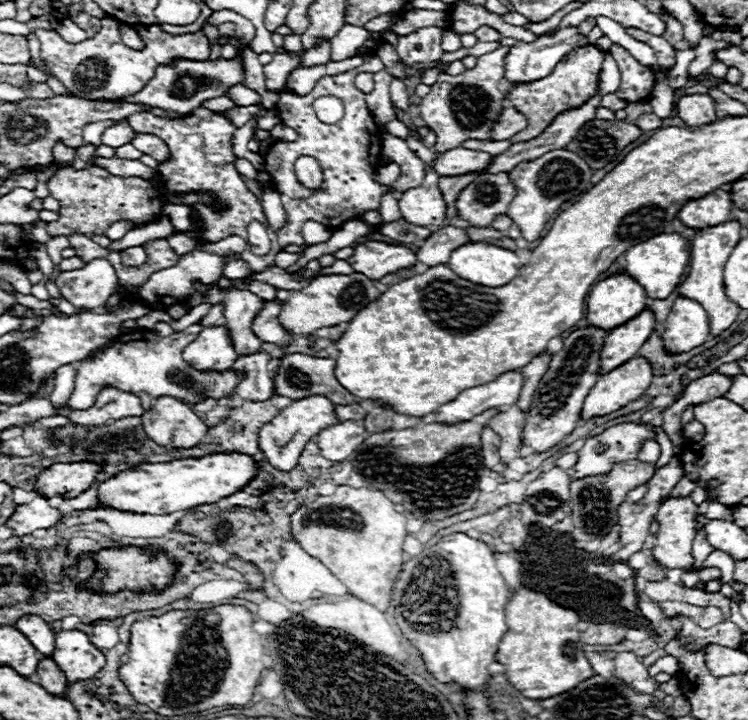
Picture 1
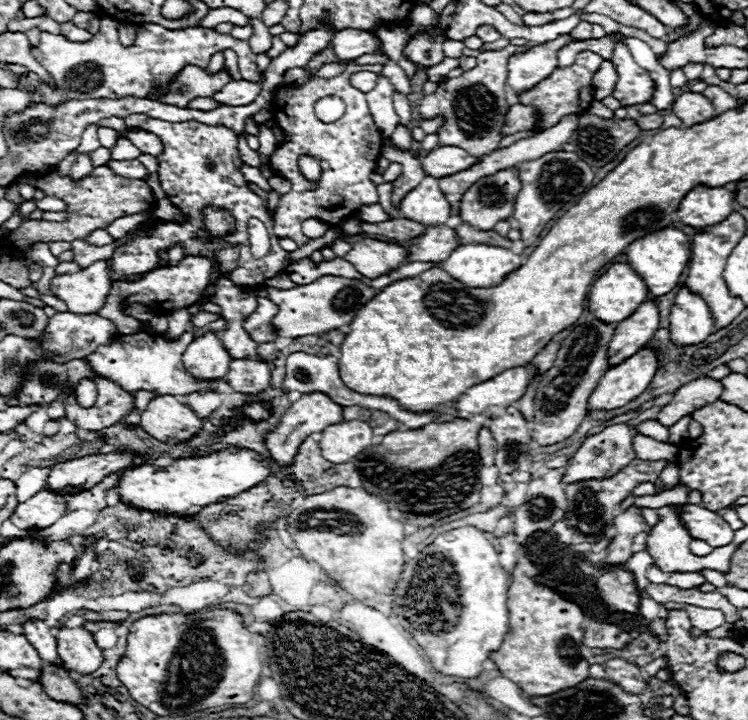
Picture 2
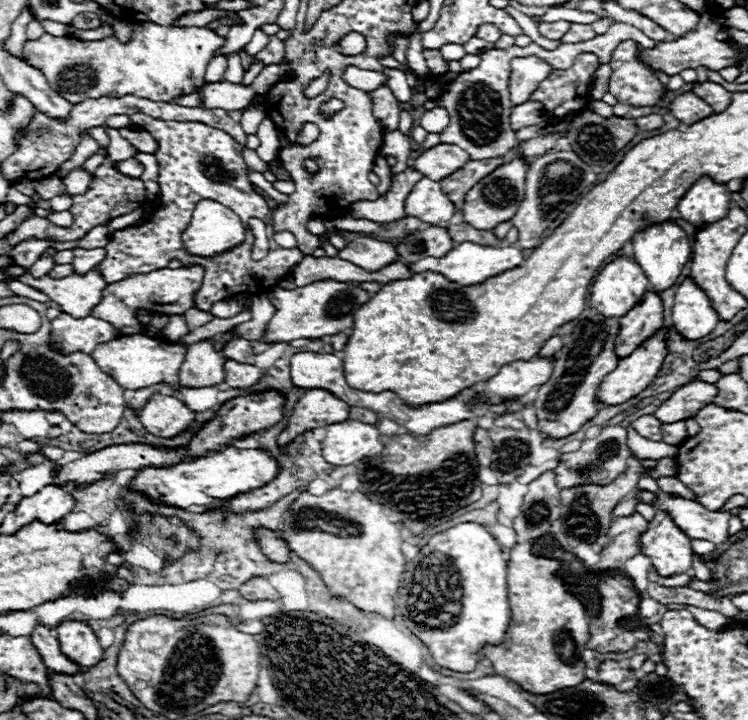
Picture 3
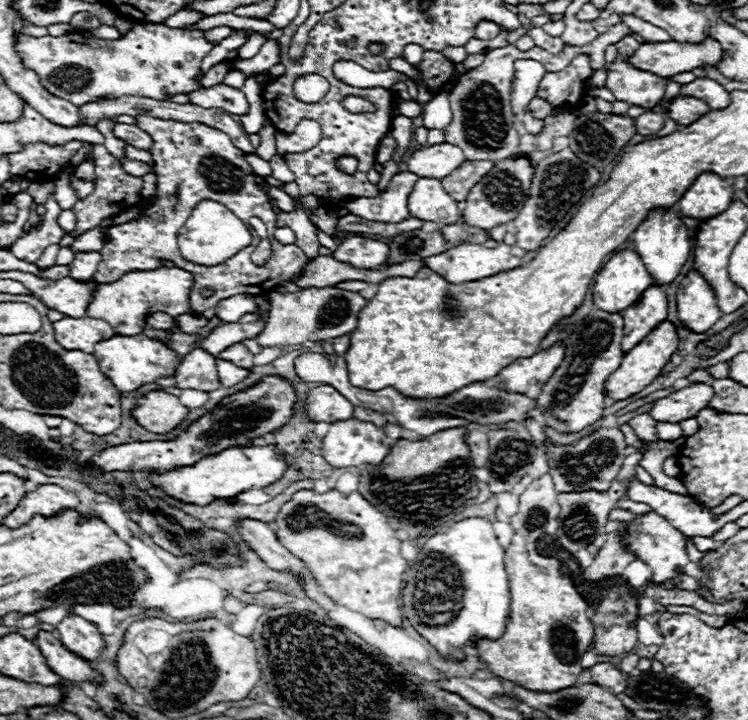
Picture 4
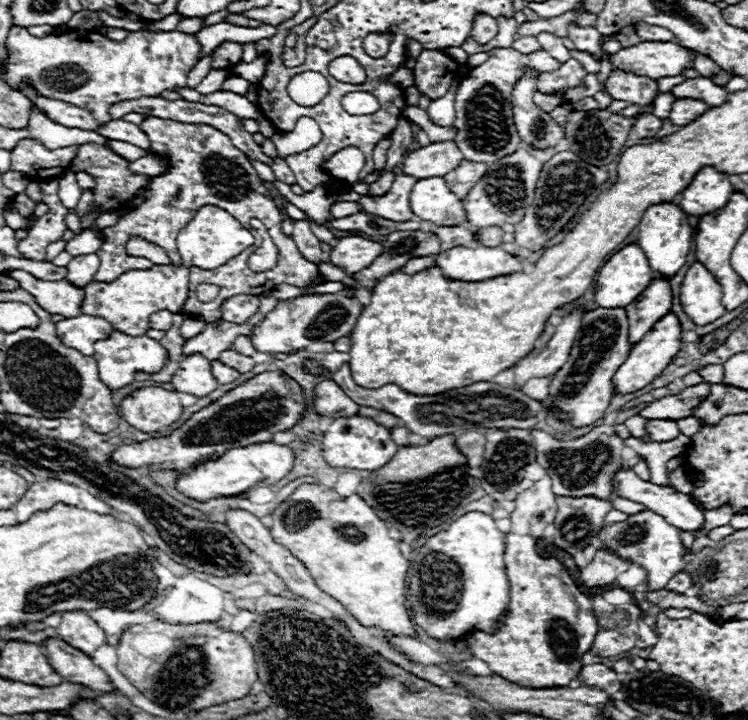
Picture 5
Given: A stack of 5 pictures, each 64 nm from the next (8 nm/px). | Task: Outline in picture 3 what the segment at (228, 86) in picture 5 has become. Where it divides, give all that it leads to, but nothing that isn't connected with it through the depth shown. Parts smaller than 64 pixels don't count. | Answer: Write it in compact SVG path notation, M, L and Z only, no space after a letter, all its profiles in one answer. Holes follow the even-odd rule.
M232 52L232 54L226 56L226 60L228 60L228 66L226 66L226 72L224 72L224 80L240 84L242 78L244 78L244 70L240 66L240 56L236 52Z

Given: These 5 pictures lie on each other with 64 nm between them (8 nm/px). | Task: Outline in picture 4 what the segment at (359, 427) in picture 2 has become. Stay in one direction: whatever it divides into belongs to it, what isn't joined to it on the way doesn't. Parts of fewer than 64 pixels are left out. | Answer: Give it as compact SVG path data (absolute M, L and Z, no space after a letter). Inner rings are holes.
M356 418L338 420L330 424L328 434L322 440L322 456L334 468L348 468L360 464L380 464L390 450L390 438L382 432L382 428L372 422L362 422Z

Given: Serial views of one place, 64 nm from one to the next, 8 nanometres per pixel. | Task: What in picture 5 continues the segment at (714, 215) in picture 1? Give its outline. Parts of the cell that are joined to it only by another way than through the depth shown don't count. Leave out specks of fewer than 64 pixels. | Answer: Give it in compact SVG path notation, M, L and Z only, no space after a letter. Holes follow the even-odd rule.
M706 166L678 196L676 204L690 216L704 216L720 210L730 200L732 192L728 176Z

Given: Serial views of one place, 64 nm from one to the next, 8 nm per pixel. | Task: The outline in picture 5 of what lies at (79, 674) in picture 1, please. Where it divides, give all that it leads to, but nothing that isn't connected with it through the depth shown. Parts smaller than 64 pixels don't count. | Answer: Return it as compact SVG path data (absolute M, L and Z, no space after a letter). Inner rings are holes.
M80 610L62 612L62 620L60 620L56 632L66 644L70 644L72 648L76 648L88 656L94 656L94 652L102 644L106 644L104 630Z

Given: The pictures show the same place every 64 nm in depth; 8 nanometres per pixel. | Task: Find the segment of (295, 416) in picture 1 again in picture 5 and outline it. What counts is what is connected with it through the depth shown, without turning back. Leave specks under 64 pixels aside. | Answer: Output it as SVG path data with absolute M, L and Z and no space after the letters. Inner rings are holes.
M324 380L314 388L314 400L312 400L312 408L316 414L320 416L328 416L328 418L342 418L342 416L354 416L358 406L356 402L352 402L342 390L340 386L336 386L336 382L332 380Z

